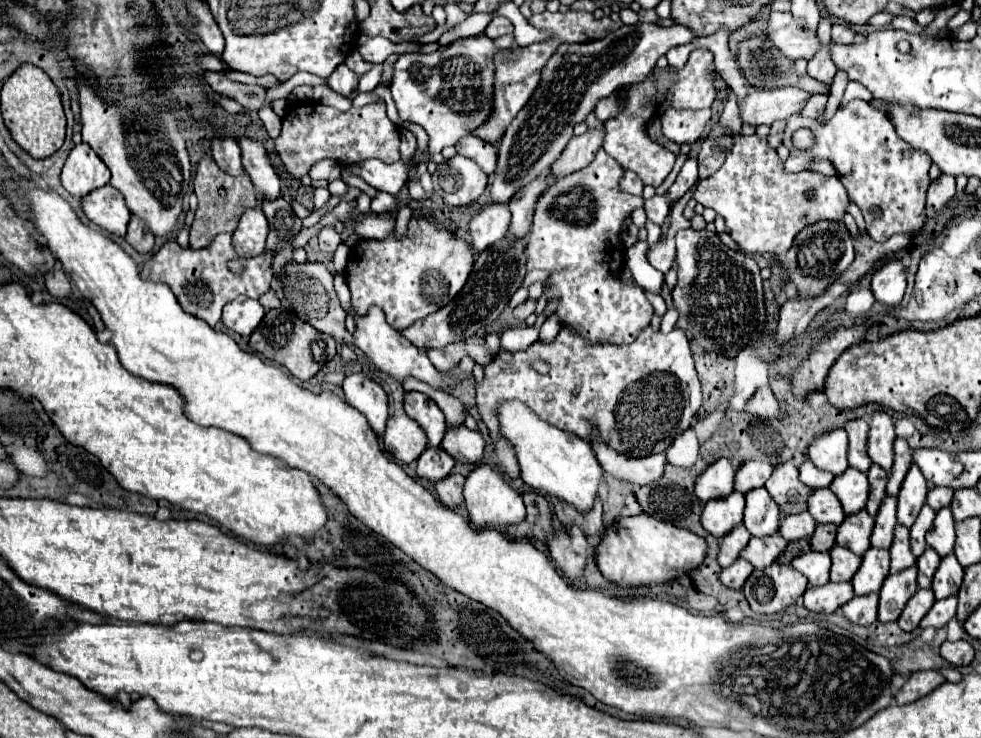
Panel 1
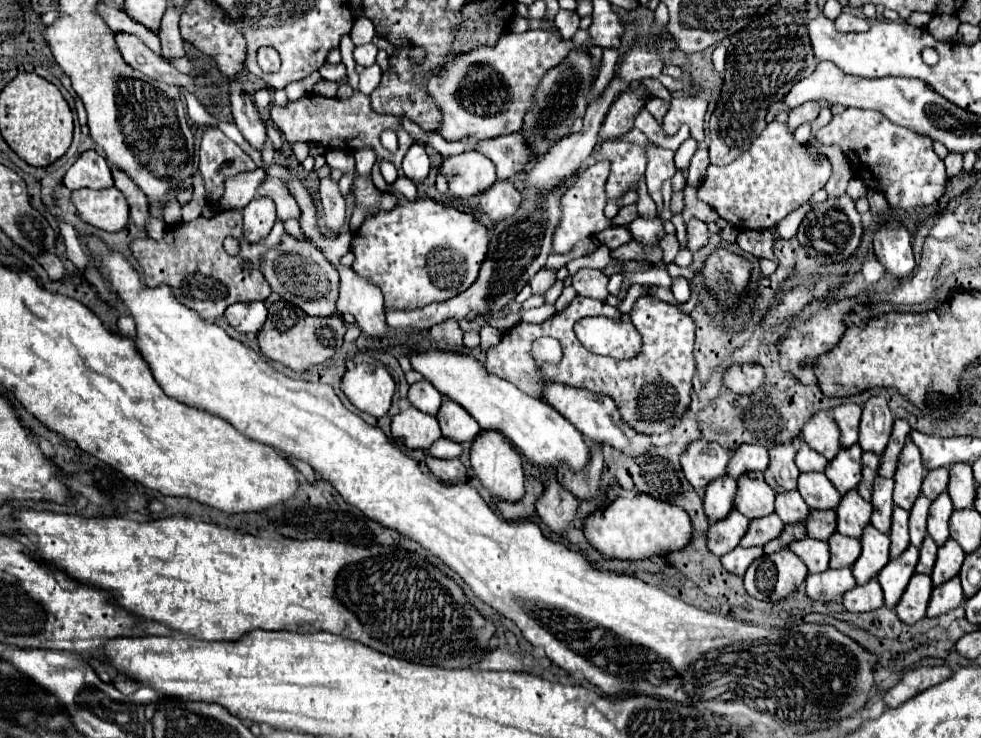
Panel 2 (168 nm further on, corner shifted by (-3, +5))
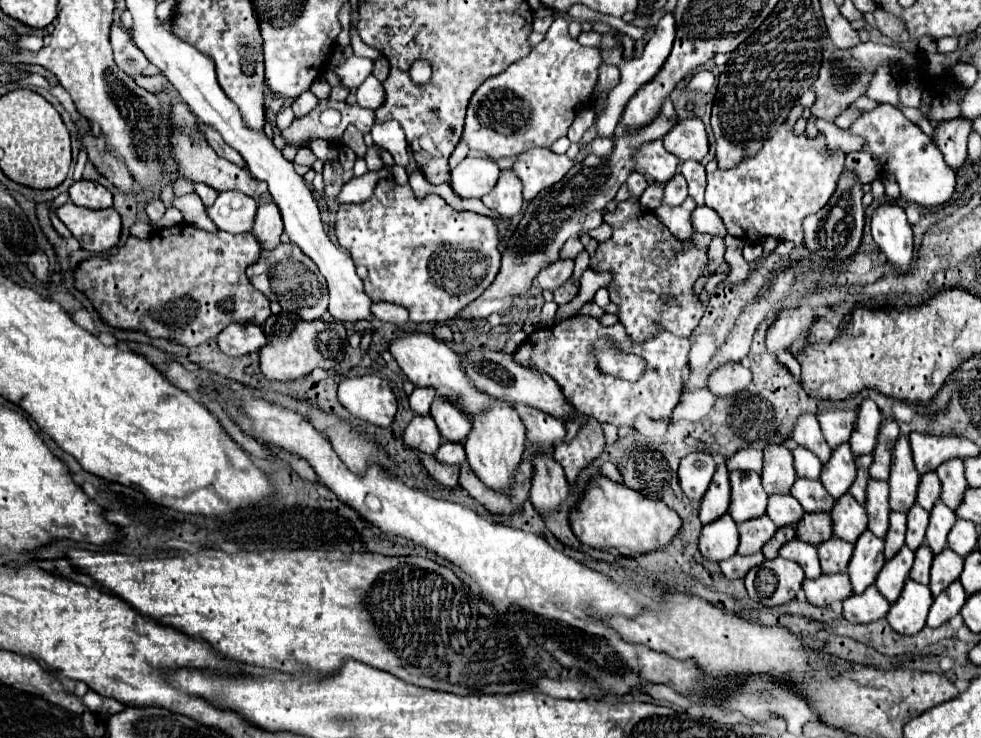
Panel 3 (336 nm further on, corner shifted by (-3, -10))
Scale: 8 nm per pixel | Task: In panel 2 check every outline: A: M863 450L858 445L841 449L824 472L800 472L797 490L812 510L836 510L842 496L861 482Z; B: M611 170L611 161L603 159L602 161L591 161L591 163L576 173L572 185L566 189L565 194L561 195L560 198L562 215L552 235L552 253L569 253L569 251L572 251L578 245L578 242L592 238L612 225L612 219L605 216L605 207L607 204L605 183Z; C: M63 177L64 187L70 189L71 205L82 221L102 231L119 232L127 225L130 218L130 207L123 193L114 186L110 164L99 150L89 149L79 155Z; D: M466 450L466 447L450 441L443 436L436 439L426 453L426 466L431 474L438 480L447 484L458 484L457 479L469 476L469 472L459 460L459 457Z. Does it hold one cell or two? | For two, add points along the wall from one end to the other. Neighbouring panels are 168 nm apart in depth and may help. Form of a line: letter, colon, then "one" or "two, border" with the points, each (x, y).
A: two, border (824, 471), (827, 479), (841, 496)
B: one
C: two, border (113, 186), (98, 189), (84, 187), (72, 191)
D: two, border (426, 453), (442, 459), (458, 458)

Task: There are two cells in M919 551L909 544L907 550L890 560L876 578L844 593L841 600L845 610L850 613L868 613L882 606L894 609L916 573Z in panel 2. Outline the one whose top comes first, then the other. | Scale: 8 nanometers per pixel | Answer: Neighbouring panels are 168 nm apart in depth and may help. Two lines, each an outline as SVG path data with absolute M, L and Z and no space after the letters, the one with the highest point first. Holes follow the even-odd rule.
M909 544L907 550L899 557L890 560L877 575L879 584L884 594L884 606L894 609L907 589L907 584L915 575L919 561L919 549Z
M878 579L856 585L842 595L842 605L850 613L868 613L884 606L884 594Z

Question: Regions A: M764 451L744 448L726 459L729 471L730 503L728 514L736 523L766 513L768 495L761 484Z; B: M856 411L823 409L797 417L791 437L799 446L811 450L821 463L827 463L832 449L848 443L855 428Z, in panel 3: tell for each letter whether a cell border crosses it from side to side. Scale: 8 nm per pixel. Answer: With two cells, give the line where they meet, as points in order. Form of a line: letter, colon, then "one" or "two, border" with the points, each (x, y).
A: two, border (729, 471), (752, 470), (759, 474)
B: two, border (815, 414), (814, 416), (823, 438), (831, 449)

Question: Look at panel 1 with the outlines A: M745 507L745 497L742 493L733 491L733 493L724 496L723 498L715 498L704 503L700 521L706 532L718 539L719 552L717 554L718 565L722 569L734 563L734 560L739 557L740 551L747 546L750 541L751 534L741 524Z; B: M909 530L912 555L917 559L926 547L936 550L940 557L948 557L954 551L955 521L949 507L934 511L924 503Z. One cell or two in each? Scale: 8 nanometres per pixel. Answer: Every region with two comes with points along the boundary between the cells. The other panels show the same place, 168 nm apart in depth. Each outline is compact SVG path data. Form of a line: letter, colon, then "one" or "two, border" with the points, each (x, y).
A: two, border (740, 523), (734, 525), (718, 539)
B: two, border (936, 511), (933, 522), (925, 533), (924, 539), (927, 546)

